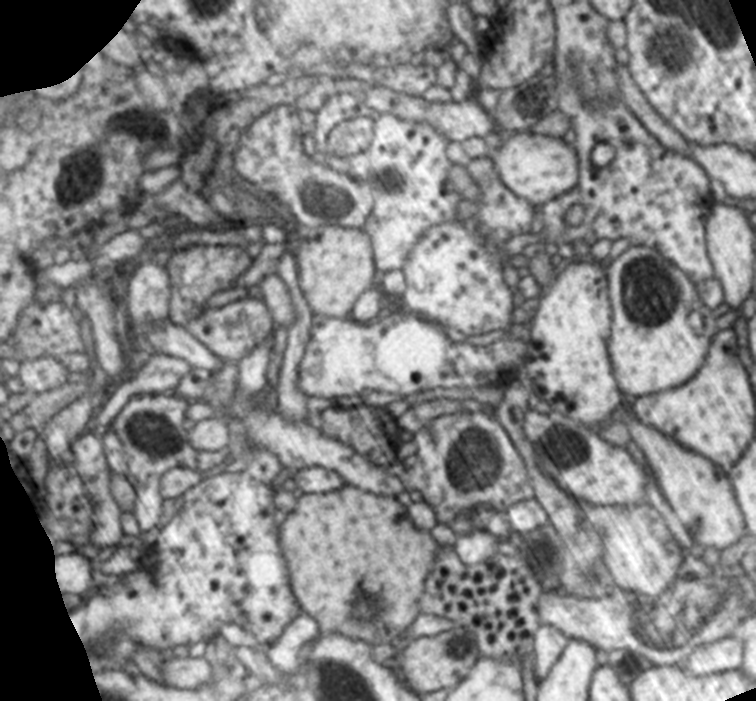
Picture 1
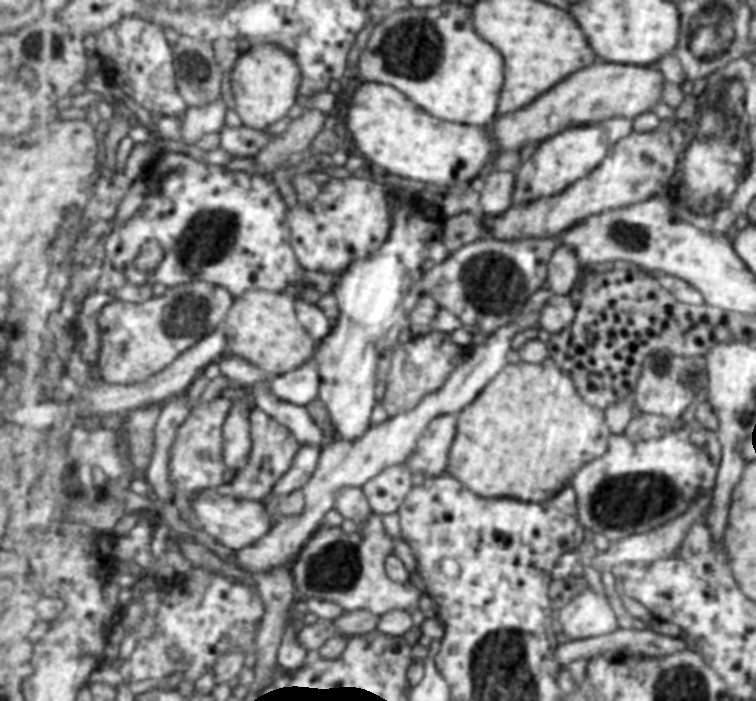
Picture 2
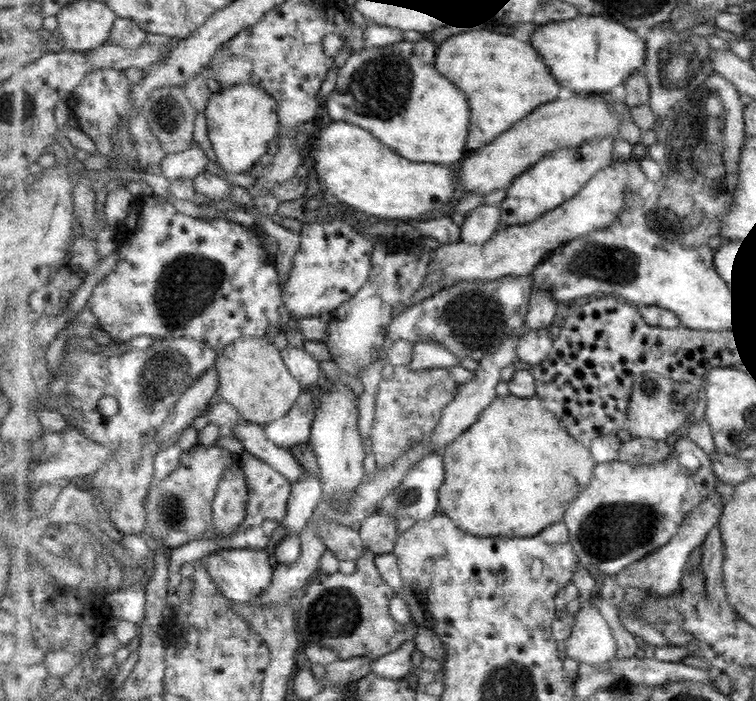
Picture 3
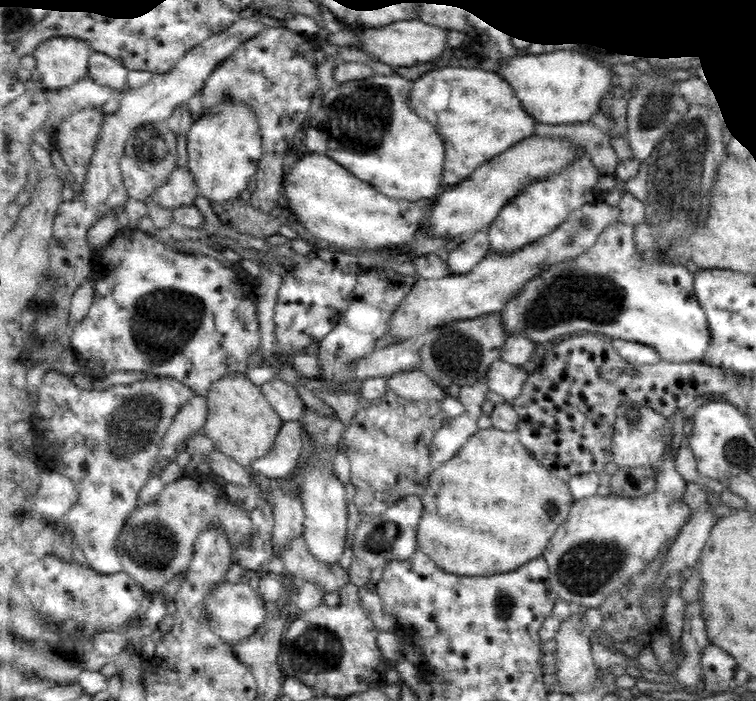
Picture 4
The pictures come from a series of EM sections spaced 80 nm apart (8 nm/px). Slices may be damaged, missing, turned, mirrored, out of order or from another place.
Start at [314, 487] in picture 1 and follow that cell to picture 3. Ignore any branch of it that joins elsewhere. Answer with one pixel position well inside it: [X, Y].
[417, 497]

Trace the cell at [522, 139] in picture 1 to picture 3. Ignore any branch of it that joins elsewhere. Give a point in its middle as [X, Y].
[241, 120]

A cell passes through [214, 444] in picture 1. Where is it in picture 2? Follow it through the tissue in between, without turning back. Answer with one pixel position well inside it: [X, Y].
[352, 503]

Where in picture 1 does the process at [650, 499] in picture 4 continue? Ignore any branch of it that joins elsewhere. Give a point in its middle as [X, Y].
[367, 700]

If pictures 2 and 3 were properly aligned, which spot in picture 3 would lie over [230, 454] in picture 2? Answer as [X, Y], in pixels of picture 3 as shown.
[224, 505]

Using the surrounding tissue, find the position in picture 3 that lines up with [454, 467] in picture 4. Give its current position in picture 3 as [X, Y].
[472, 432]

